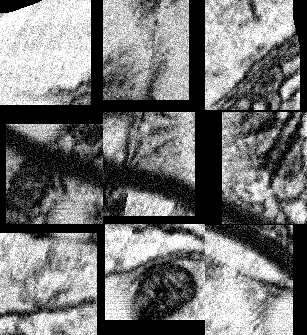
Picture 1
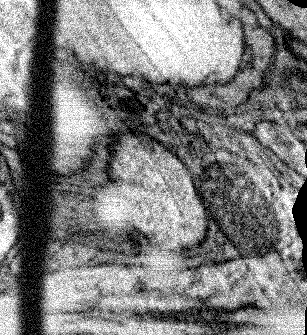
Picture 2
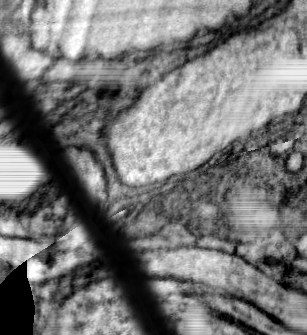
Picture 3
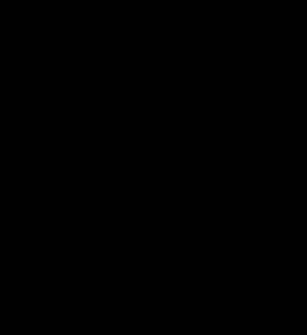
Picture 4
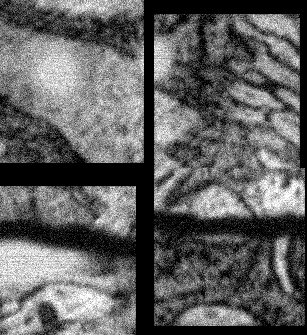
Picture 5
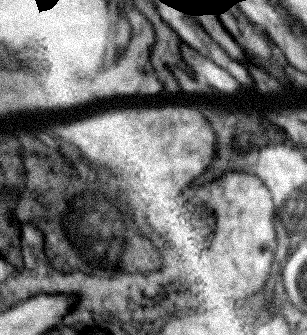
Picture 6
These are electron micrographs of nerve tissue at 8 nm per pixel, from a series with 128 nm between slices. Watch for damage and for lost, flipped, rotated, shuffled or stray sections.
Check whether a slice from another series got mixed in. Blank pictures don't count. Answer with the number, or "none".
none

